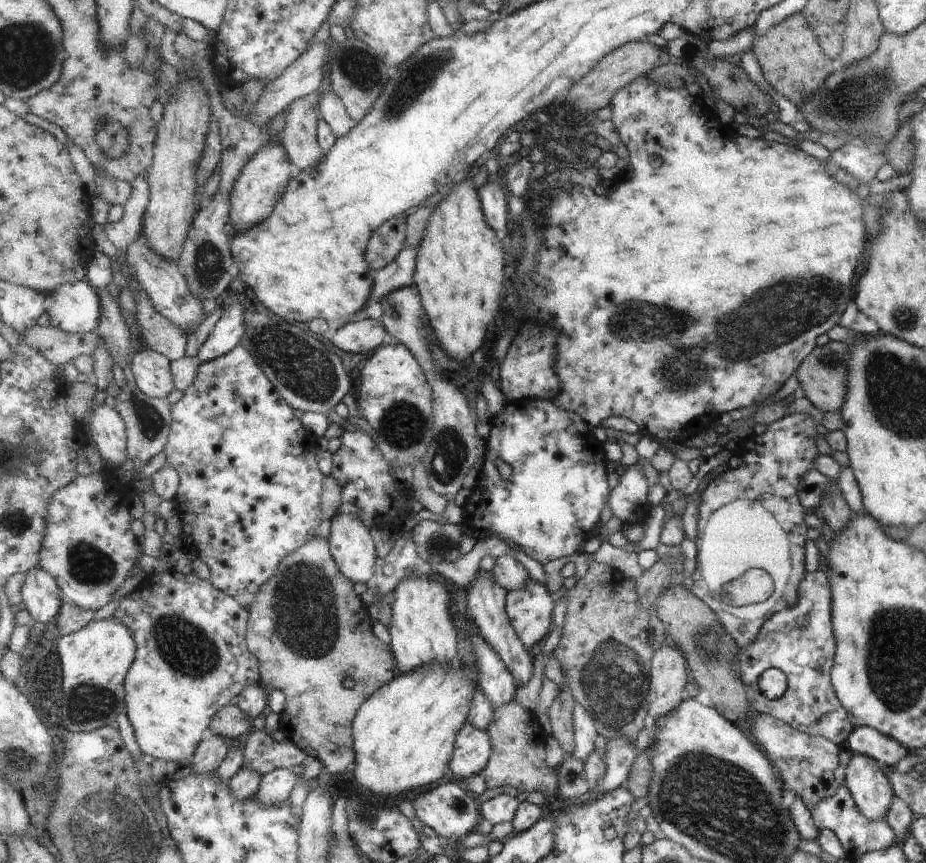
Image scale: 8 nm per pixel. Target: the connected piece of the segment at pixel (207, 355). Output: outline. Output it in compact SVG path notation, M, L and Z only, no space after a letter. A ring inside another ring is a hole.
M239 300L222 309L219 322L217 322L211 336L200 350L198 357L203 364L213 362L217 358L229 354L237 346L243 344L243 336L245 336L245 330L247 330L247 324L245 324L245 318L243 318L244 310Z

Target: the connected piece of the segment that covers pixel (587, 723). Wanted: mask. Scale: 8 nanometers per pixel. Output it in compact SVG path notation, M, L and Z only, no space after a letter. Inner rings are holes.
M577 700L573 708L574 725L576 726L576 744L573 756L579 758L583 764L595 752L595 738L598 730L596 720L585 710L585 705Z

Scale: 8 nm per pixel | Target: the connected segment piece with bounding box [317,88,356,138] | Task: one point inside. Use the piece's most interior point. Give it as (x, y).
(332, 108)

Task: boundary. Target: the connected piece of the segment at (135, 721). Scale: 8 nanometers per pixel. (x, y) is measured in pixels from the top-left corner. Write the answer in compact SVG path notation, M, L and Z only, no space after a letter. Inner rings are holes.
M173 569L167 570L160 574L146 575L140 585L125 596L119 608L114 612L113 618L121 620L136 638L137 656L133 662L130 671L125 680L127 716L132 728L136 742L140 750L145 753L148 758L161 758L167 762L179 762L187 764L195 754L201 741L208 735L210 725L213 718L219 713L219 710L224 709L227 705L233 702L233 698L241 696L241 693L249 684L257 684L260 682L260 662L253 656L253 652L249 650L247 643L248 622L250 619L250 610L237 602L233 595L225 594L225 591L219 590L209 579L199 578L192 571L182 574Z

